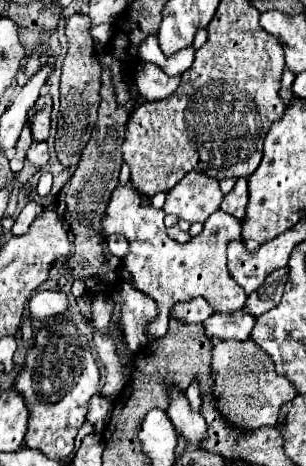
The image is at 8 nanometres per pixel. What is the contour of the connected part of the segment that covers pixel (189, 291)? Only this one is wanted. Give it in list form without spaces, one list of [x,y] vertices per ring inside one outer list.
[[[119,182],[111,192],[111,200],[101,218],[101,234],[123,234],[129,240],[129,252],[125,256],[125,264],[133,276],[133,286],[147,296],[151,296],[161,312],[155,324],[149,326],[149,338],[161,338],[167,332],[169,324],[169,308],[175,302],[185,302],[197,296],[203,296],[211,302],[211,308],[221,314],[239,312],[245,306],[247,294],[233,280],[227,268],[227,244],[231,240],[241,240],[243,220],[227,214],[213,212],[205,222],[201,234],[193,236],[189,242],[171,240],[167,228],[163,224],[165,212],[163,208],[153,208],[149,202],[143,202],[143,194],[133,186],[133,182]]]

